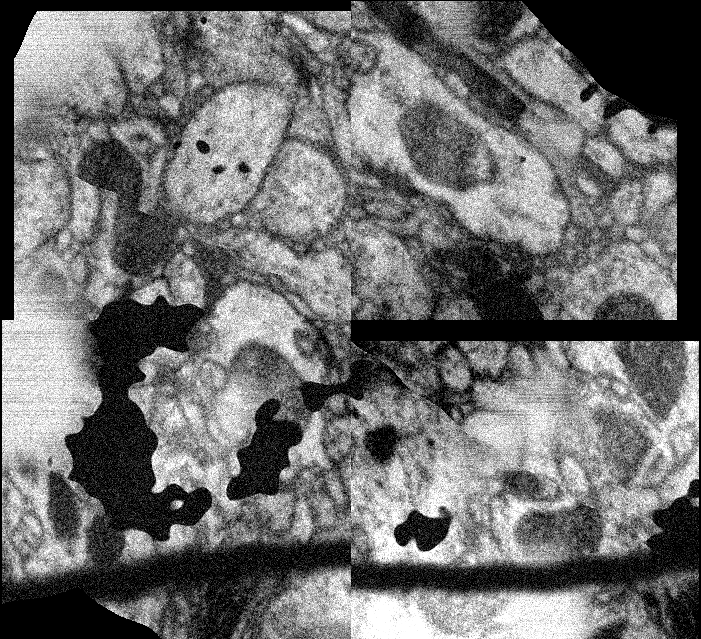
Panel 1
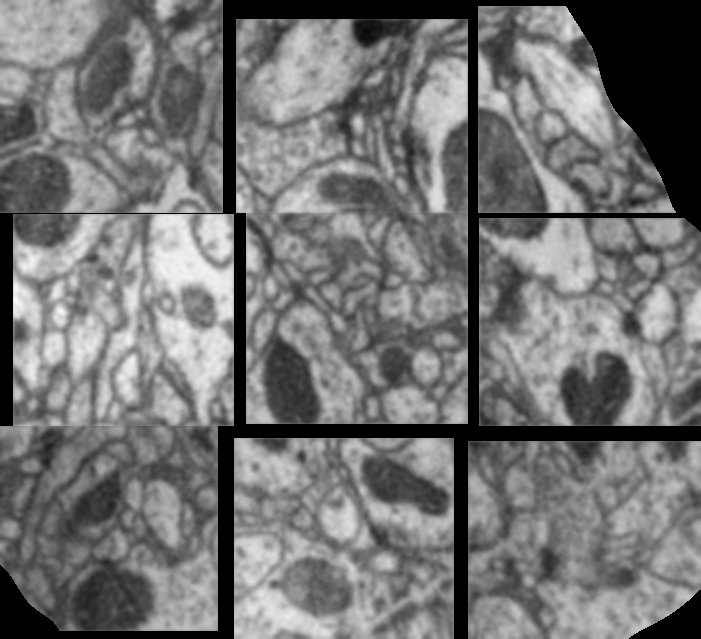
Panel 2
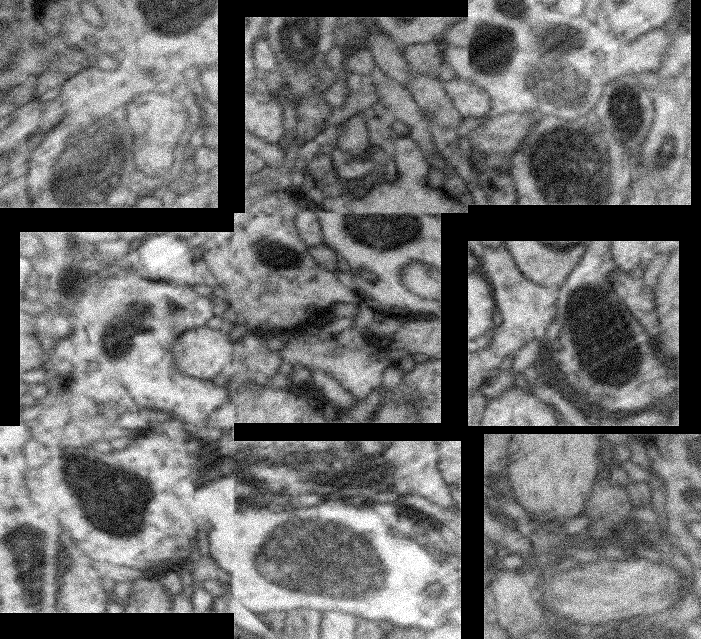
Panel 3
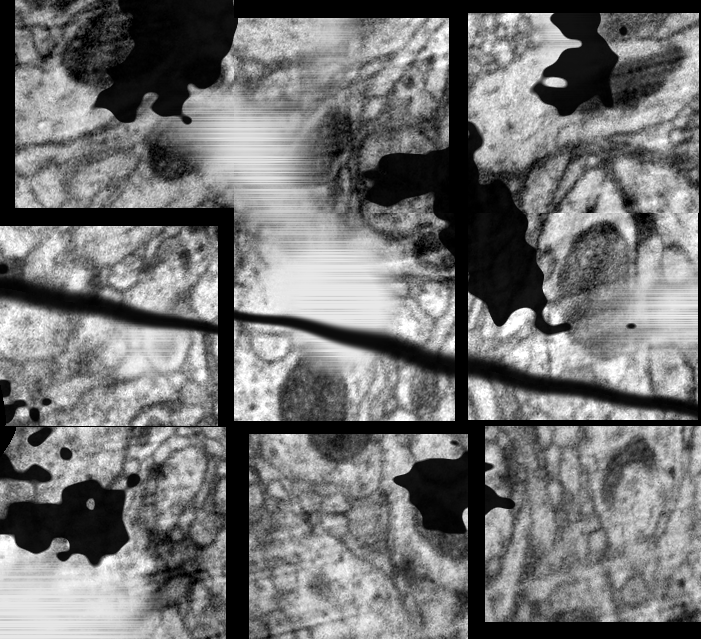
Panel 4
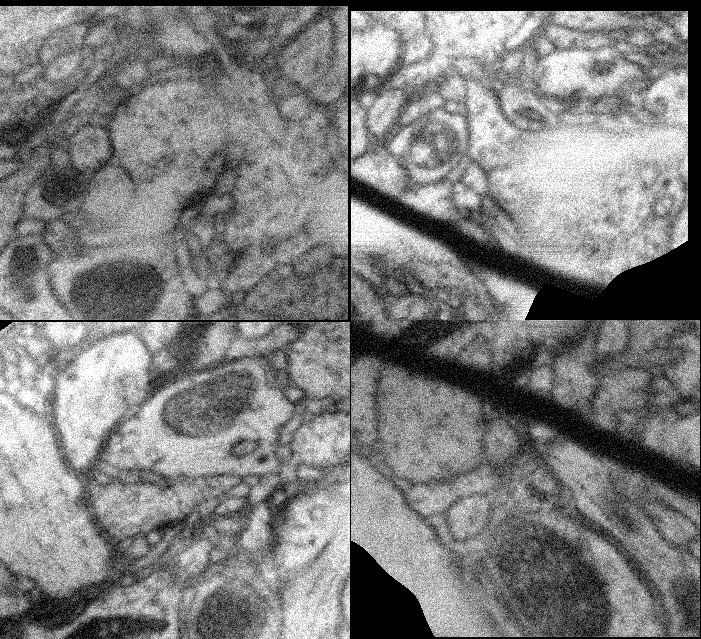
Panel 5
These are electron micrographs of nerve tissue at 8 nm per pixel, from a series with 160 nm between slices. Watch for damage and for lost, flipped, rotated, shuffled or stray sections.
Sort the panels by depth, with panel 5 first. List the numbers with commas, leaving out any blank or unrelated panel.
5, 4, 2, 3, 1

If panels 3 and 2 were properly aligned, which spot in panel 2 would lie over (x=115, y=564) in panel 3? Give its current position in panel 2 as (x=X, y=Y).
(x=653, y=360)

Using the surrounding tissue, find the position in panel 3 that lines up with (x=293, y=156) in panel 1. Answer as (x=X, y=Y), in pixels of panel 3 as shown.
(x=501, y=449)

